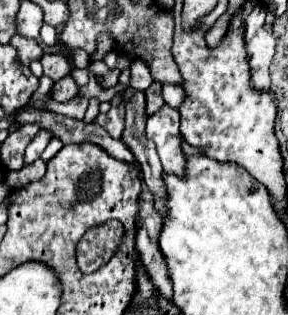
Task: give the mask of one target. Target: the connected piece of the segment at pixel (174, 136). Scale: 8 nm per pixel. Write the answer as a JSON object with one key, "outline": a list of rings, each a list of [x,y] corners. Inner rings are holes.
{"outline":[[[165,104],[157,114],[151,114],[147,118],[145,138],[157,146],[165,174],[175,174],[179,178],[185,176],[187,156],[181,148],[183,140],[179,132],[179,110]]]}

